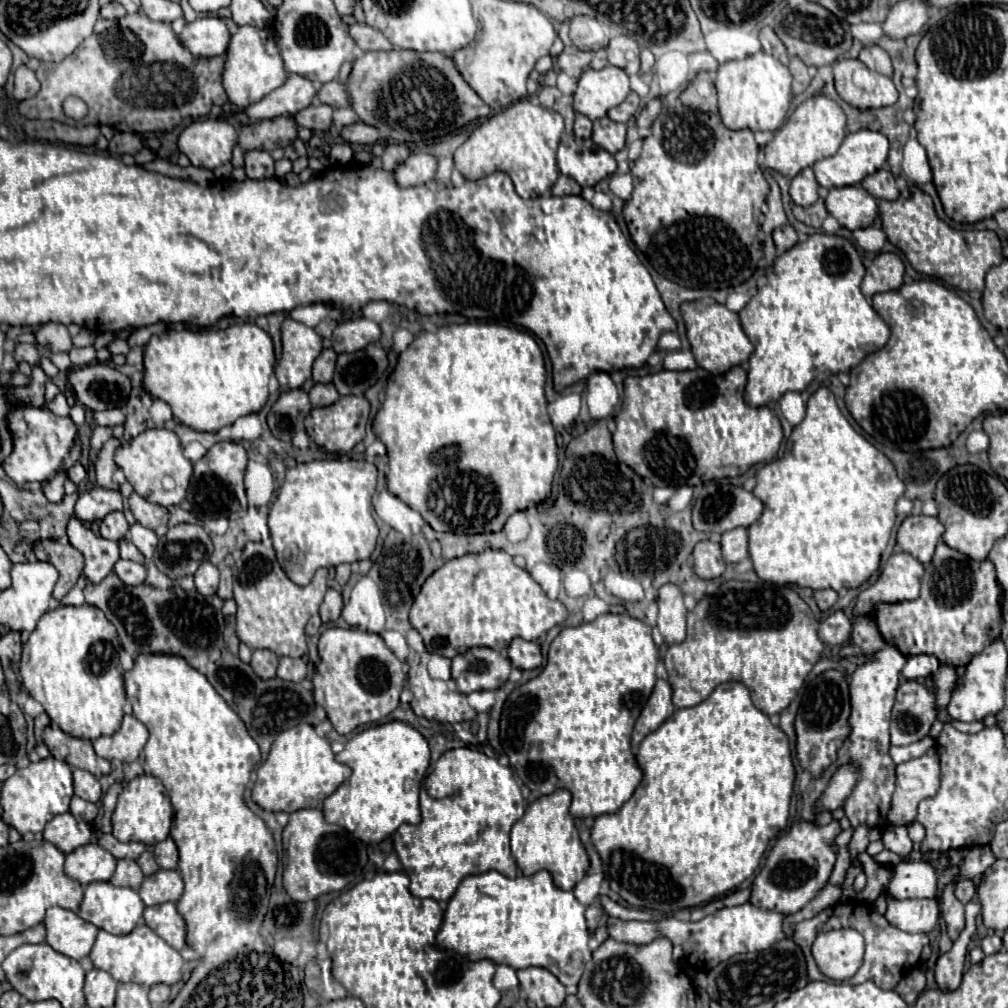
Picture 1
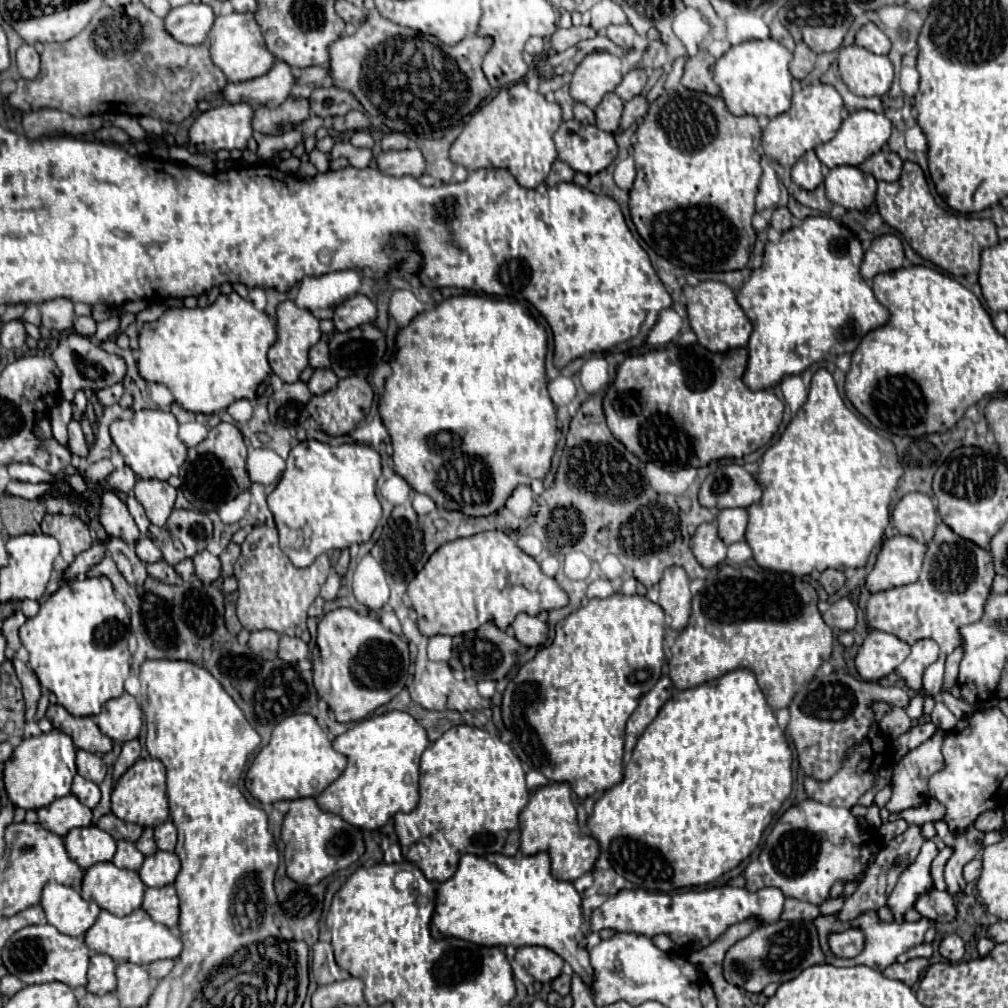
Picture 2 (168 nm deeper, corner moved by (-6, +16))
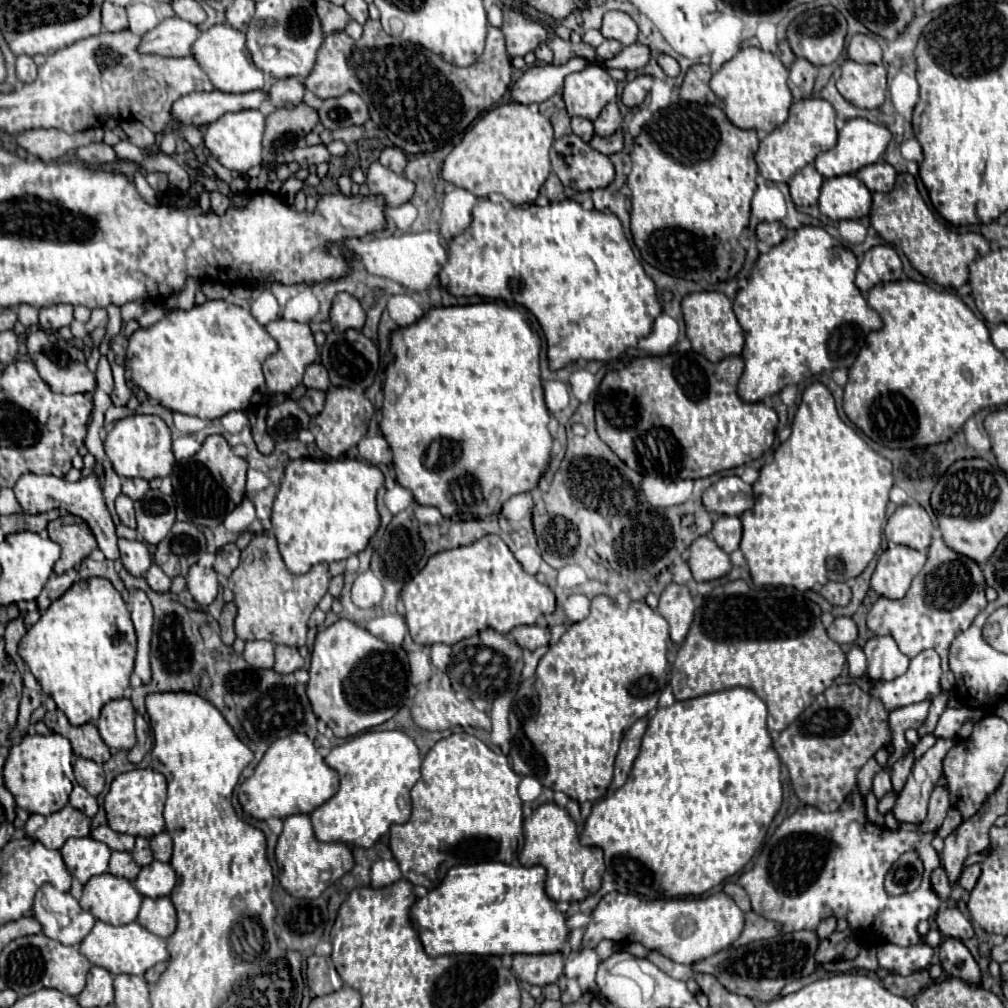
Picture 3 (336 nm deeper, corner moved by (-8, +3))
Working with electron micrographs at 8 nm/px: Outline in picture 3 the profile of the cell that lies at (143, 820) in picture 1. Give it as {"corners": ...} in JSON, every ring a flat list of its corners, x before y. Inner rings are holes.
{"corners":[[132,769,118,775,108,795,104,797,104,809,108,815,108,825,118,833,128,833,134,837,154,837,164,831,164,801,166,801,166,777,154,769]]}

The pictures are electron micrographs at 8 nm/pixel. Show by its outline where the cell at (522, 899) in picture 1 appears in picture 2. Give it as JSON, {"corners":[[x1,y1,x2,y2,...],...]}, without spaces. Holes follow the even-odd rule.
{"corners":[[538,852,532,856,516,854,516,856,504,856,504,854,486,854,486,856,474,856,474,854,462,854,458,862,456,874,442,882,436,890,436,908,430,920,430,934,432,938,462,938,474,944,486,944,486,946,544,946,556,952,564,962,572,966,572,970,584,980,588,988,594,984,594,972,588,960,588,952,578,948,578,942,582,940,582,908,580,908,580,894,574,890,570,882,560,882,550,872,550,856,546,852]]}

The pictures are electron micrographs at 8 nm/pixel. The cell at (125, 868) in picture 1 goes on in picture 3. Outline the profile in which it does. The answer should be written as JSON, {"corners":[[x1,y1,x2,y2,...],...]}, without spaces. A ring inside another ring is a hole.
{"corners":[[112,851,108,871,110,871,112,875,124,877,124,879,128,879,128,881,134,881,134,879,136,879,136,873,140,873,140,865,136,865,136,861,132,859,130,853]]}

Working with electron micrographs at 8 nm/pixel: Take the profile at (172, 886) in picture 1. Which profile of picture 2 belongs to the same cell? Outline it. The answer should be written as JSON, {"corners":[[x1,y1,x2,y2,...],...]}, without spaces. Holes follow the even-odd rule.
{"corners":[[158,850,152,856,146,856,142,868,138,870,140,880,150,888,174,884,178,872,180,872,178,856,174,852,162,852,162,850]]}

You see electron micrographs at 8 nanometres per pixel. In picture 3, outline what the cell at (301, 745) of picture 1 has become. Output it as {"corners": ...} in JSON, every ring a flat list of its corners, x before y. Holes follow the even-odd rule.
{"corners":[[290,733,288,737,276,739,268,747,262,761,254,769,254,775,240,785,238,799,242,809,254,819,284,819,294,813,312,813,338,791,338,785,338,773,326,765,314,741,306,733]]}

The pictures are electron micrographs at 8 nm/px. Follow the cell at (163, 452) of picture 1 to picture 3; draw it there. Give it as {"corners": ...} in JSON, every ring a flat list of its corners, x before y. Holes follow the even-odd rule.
{"corners":[[132,415,120,419,106,435,104,449,114,465,114,471,120,477,142,477,146,481,152,481,154,477,168,477,176,465,170,429,156,415]]}

